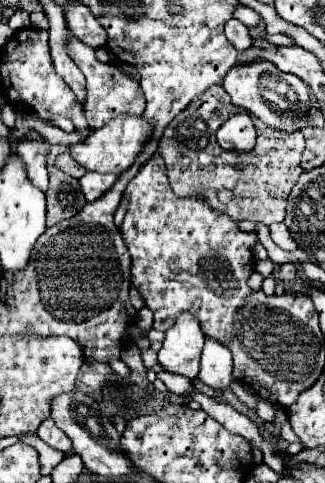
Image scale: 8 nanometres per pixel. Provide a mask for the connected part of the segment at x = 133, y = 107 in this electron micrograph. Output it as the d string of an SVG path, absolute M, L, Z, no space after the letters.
M68 34L68 44L66 44L66 50L70 48L70 58L76 62L76 66L82 70L82 74L86 76L86 82L88 82L88 100L86 100L86 106L84 106L84 112L86 112L86 120L88 120L88 126L90 128L100 128L104 126L106 122L110 122L112 118L116 118L118 114L136 114L140 116L142 110L146 108L146 100L144 100L144 94L142 94L142 88L136 80L132 80L130 76L122 74L116 66L110 66L110 64L102 64L96 60L96 50L86 46L84 42L80 42L74 34Z

